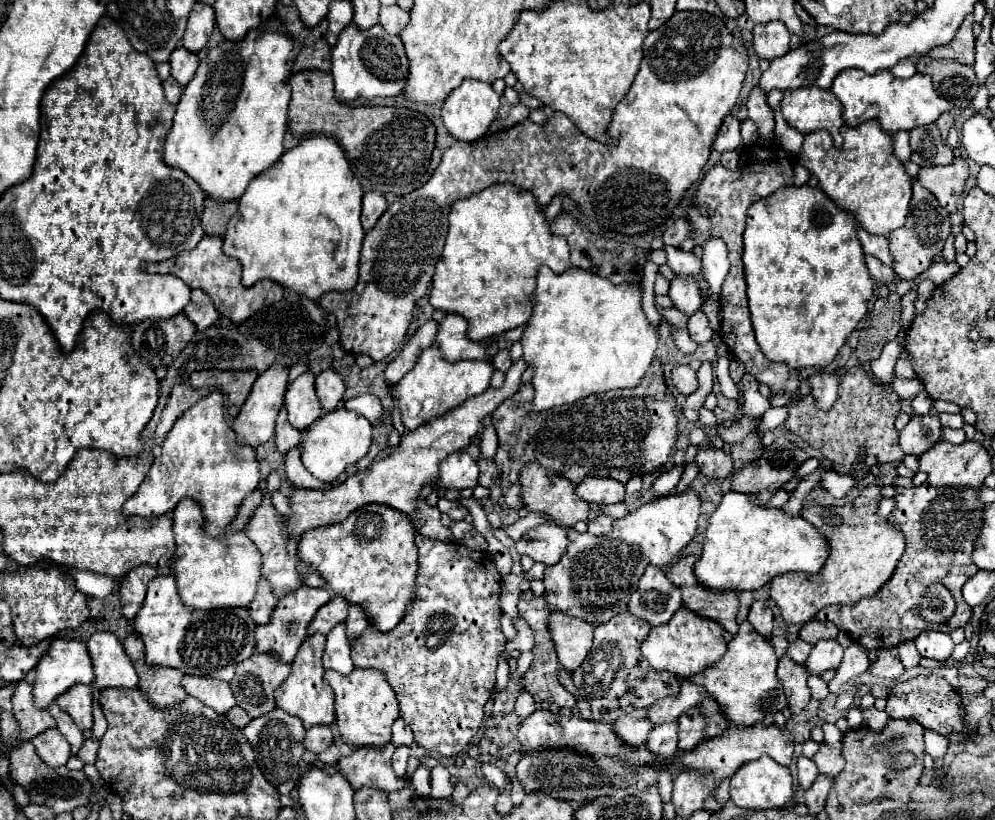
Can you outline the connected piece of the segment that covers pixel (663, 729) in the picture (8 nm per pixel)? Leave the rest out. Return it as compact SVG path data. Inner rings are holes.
M678 721L656 725L646 741L648 749L662 757L672 757L678 751L678 725Z

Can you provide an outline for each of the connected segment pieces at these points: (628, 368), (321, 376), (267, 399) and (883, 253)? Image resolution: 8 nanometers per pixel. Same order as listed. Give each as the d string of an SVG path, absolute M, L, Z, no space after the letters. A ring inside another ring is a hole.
M548 267L538 271L538 287L534 291L534 313L522 335L524 361L534 367L532 387L536 391L532 407L536 411L568 405L592 393L604 393L620 387L634 387L648 371L658 343L658 329L652 327L642 311L642 287L636 283L614 285L592 271L570 267L562 275L554 275Z
M326 369L316 375L316 395L324 411L336 409L336 405L342 399L342 393L344 393L344 381L336 371Z
M274 363L264 373L258 375L258 379L256 379L256 383L254 383L254 387L252 387L248 399L246 399L246 403L242 405L238 417L234 419L234 425L232 425L232 429L236 431L240 443L250 445L250 447L258 447L260 443L264 443L270 437L274 437L274 423L276 423L278 411L282 409L282 403L284 403L284 391L286 391L286 383L288 383L288 373L290 373L290 367Z
M860 227L860 229L858 229L858 239L860 239L860 243L862 243L864 253L878 257L878 259L880 259L882 263L886 263L888 267L894 265L894 257L892 257L892 253L890 253L890 249L888 249L888 239L886 239L886 237L882 237L882 235L870 235L868 231L864 231L864 229Z

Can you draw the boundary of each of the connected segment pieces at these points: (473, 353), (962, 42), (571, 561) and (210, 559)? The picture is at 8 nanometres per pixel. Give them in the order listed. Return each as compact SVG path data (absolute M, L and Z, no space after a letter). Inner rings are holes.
M448 313L440 323L440 331L436 335L436 343L442 349L444 359L460 361L460 359L484 359L488 361L488 345L484 341L468 339L468 323L460 315Z
M966 15L964 23L960 25L960 31L956 33L956 39L952 39L952 43L948 43L944 47L932 49L928 55L932 59L954 59L954 61L964 63L964 65L974 65L974 55L976 55L974 41L976 41L976 37L972 33L972 25L974 25L974 17Z
M686 489L684 493L658 497L630 511L626 517L614 521L610 533L600 537L592 533L578 533L570 527L566 555L560 563L546 567L544 571L548 607L594 625L606 623L612 615L624 611L628 597L636 591L636 583L640 581L646 565L662 567L670 563L696 535L700 505L700 495Z
M180 499L172 511L174 519L174 577L178 583L180 599L192 609L216 607L246 607L258 589L262 577L262 561L258 547L244 531L228 533L226 537L210 537L204 531L204 515L200 505L192 499Z

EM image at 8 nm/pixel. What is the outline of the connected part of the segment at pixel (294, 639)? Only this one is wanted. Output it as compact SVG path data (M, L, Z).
M300 587L296 589L292 595L286 595L278 601L276 611L272 613L272 621L266 625L258 625L256 627L256 649L258 651L274 651L278 653L280 659L292 663L292 659L296 657L296 651L300 647L300 643L306 639L306 627L310 623L310 619L314 617L314 613L330 601L330 593L326 589L312 589L312 587Z

